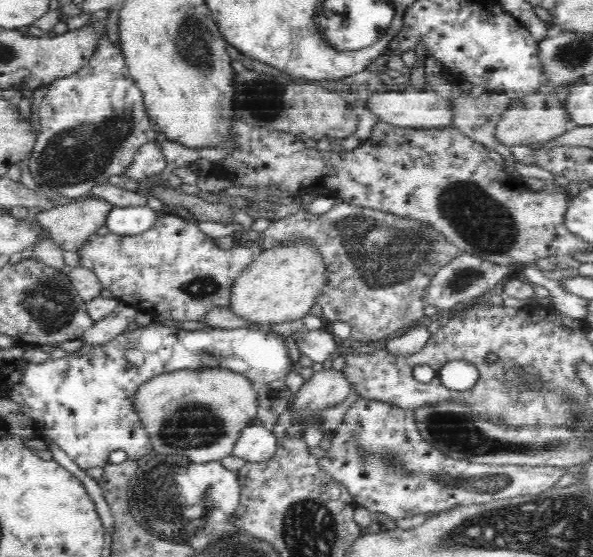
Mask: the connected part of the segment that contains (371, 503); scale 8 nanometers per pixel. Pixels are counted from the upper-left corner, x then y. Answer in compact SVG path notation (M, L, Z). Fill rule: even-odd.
M360 397L349 407L343 424L331 434L331 448L327 450L328 455L321 458L321 465L347 486L357 505L365 506L371 512L385 513L390 518L405 518L427 512L436 513L443 507L450 507L455 503L480 503L513 495L535 494L555 486L565 474L569 474L569 466L514 464L497 466L455 460L427 442L419 431L415 418L414 410L403 408L388 400ZM387 453L399 453L399 460L388 462Z

